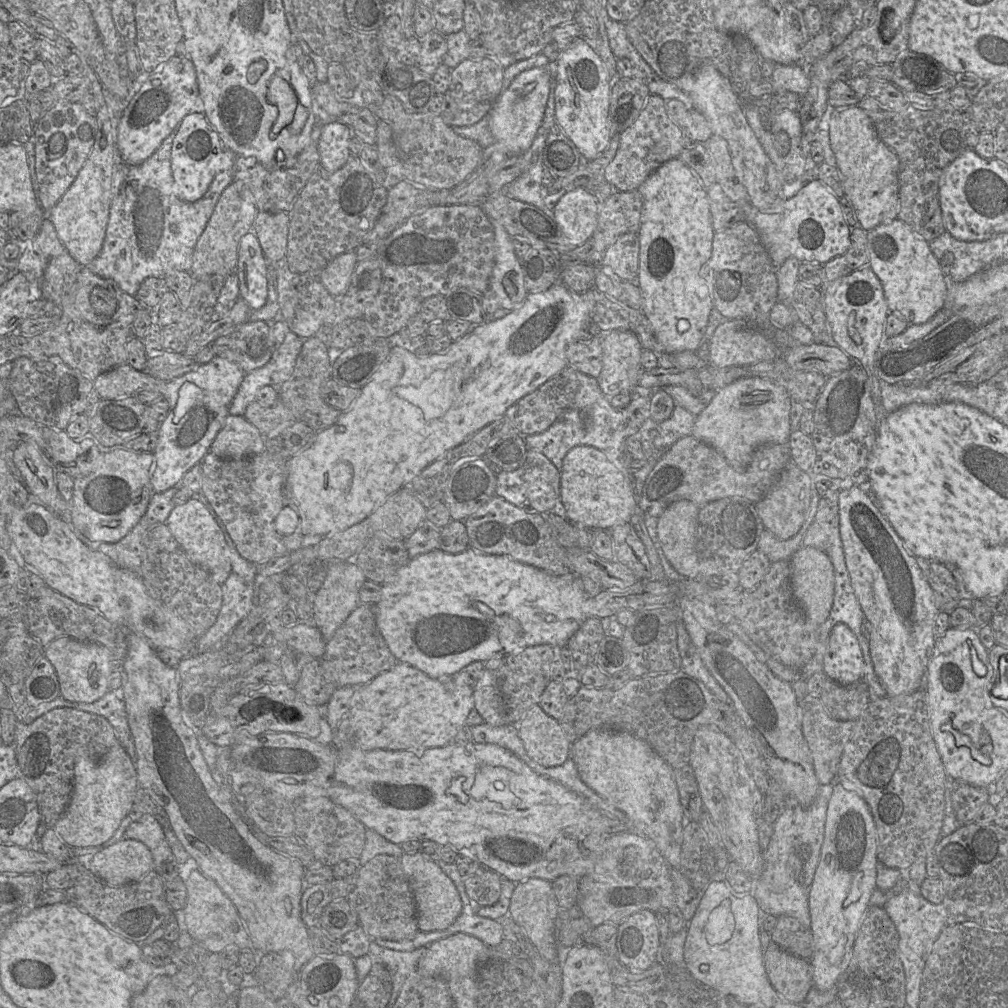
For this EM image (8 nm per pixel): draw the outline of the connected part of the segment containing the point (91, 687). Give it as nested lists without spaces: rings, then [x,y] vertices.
[[[63,636],[45,647],[44,656],[55,668],[60,683],[60,696],[65,700],[93,703],[110,690],[111,653],[106,647],[95,642],[81,642]]]

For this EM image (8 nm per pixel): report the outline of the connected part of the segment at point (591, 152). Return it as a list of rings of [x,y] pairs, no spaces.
[[[581,38],[568,47],[556,63],[555,117],[585,160],[595,160],[609,147],[611,75],[594,46]]]

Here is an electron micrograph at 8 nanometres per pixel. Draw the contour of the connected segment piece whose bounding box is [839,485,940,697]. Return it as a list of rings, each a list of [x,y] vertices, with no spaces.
[[[852,485],[839,493],[840,537],[846,566],[869,630],[869,648],[878,678],[887,696],[911,694],[920,689],[920,681],[936,644],[934,621],[939,613],[934,593],[921,569],[921,561],[905,547],[879,505],[864,487]]]

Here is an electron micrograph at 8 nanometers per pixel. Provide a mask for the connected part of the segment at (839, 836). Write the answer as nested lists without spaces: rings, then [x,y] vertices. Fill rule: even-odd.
[[[835,784],[828,803],[824,841],[813,882],[808,889],[810,930],[813,935],[813,954],[809,960],[813,985],[820,991],[835,988],[839,977],[847,969],[860,923],[870,905],[870,897],[877,888],[878,835],[871,811],[857,793]]]

